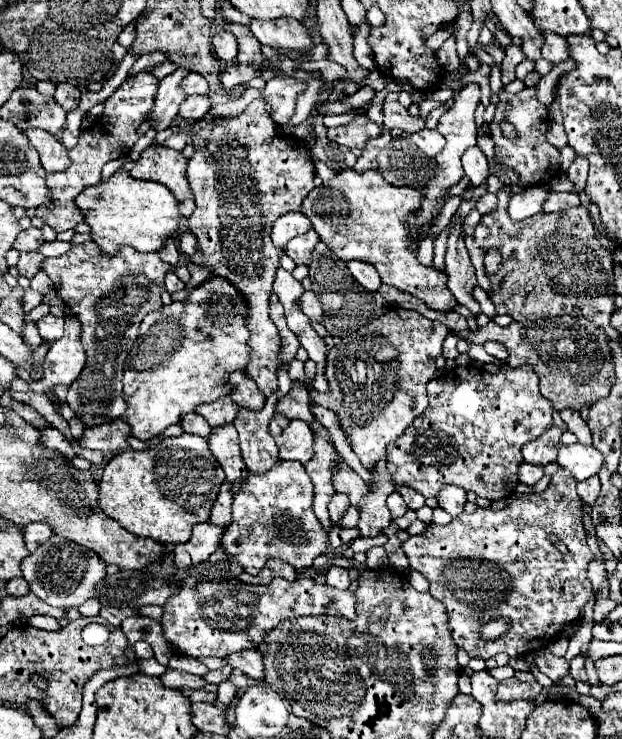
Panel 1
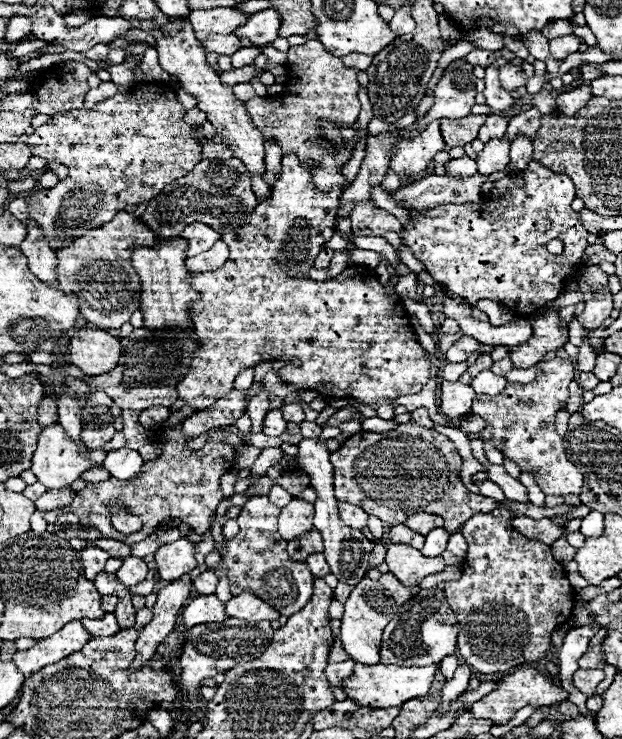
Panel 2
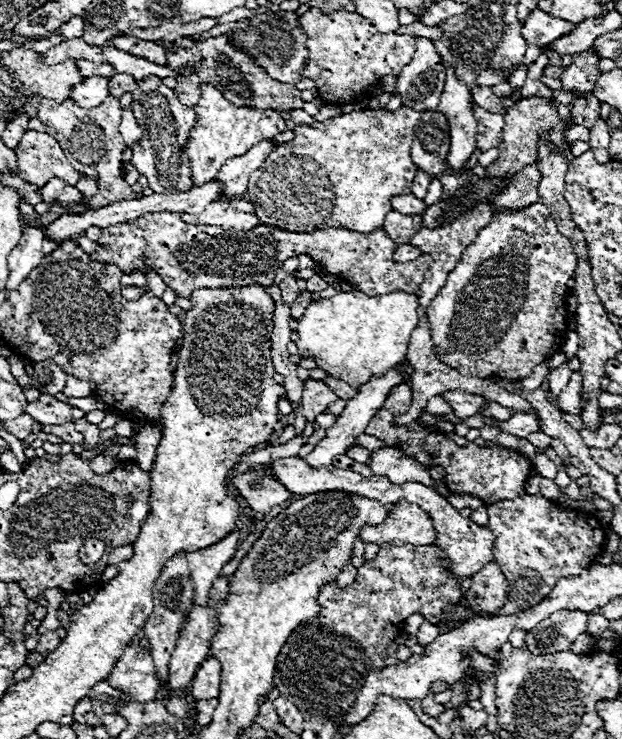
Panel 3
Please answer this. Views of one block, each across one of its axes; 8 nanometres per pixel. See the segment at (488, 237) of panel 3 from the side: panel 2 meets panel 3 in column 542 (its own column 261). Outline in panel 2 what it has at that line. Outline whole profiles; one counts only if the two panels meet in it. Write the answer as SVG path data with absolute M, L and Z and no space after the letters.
M292 152L284 154L282 174L274 184L272 200L258 204L242 228L222 236L230 248L226 264L218 270L190 276L192 288L200 292L200 302L192 304L200 346L192 360L192 372L178 384L178 398L188 406L196 406L198 410L212 406L232 390L234 378L242 368L268 360L286 360L288 364L278 370L278 376L300 390L316 390L326 398L358 398L386 420L394 417L392 398L422 392L422 386L430 378L428 356L416 340L410 316L406 316L398 302L400 298L384 294L382 284L376 284L378 278L372 268L350 264L336 278L336 284L308 284L308 278L298 278L314 266L318 248L332 238L342 190L336 184L330 192L320 192L312 184L312 164L300 162Z

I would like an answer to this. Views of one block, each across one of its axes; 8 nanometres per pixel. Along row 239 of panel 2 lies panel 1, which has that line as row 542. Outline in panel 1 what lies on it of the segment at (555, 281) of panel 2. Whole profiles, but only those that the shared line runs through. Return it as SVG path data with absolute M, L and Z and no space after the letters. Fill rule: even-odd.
M562 468L550 480L542 494L512 494L508 500L492 502L492 508L478 508L474 514L454 518L448 526L428 524L424 534L410 536L402 542L402 550L412 570L420 572L430 582L430 594L448 608L448 628L456 646L464 648L470 656L484 660L494 658L500 652L508 656L520 656L536 650L544 650L548 642L562 632L564 624L580 620L584 602L592 596L592 584L586 576L586 564L592 552L586 544L586 532L582 526L582 506L576 492L576 480ZM554 534L560 544L566 544L568 554L562 554L556 544L548 540ZM496 618L508 620L508 630L496 640L484 640L480 628Z

